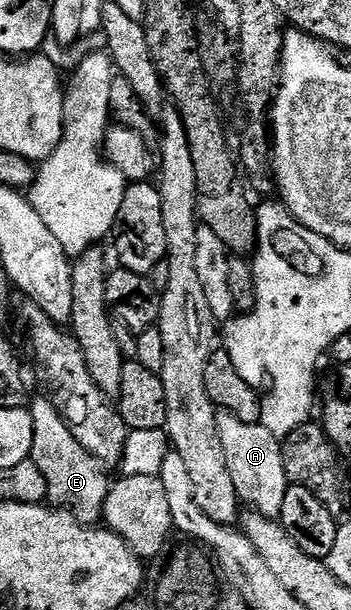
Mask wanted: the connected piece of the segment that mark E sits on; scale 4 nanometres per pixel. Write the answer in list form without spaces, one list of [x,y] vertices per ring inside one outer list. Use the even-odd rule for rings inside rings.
[[[52,399],[36,400],[28,405],[35,430],[31,458],[47,478],[48,503],[64,508],[83,525],[96,525],[105,515],[105,503],[111,487],[110,473],[95,458],[91,458],[79,442],[75,442],[75,434],[71,434],[68,422]]]

